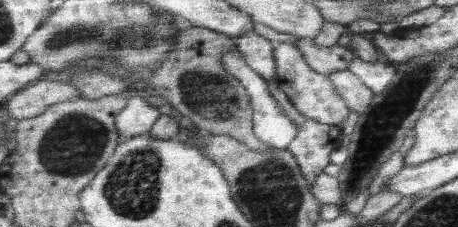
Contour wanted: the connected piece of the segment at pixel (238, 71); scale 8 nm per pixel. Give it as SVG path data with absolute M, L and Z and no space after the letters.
M234 45L234 49L230 49L228 53L222 55L223 65L227 69L228 75L237 77L241 83L244 83L244 87L247 88L248 96L252 101L252 127L254 132L262 142L270 144L275 148L285 149L288 145L291 145L291 141L299 133L300 129L296 127L296 123L292 123L292 119L278 107L276 99L272 97L272 93L268 88L268 83L262 76L258 76L242 59L239 48Z

